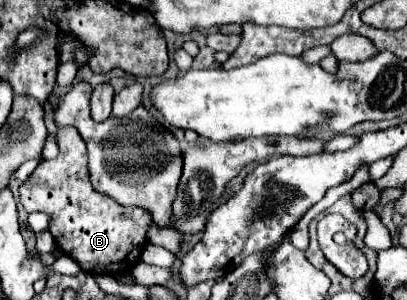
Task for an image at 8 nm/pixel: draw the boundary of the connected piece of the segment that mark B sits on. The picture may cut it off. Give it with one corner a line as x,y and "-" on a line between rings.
57,128
57,144
59,156
55,160
41,160
35,172
21,184
23,208
27,212
45,212
51,216
49,232
57,248
71,256
83,272
113,274
131,270
147,244
147,232
153,224
149,210
121,206
113,198
93,190
85,140
75,128

